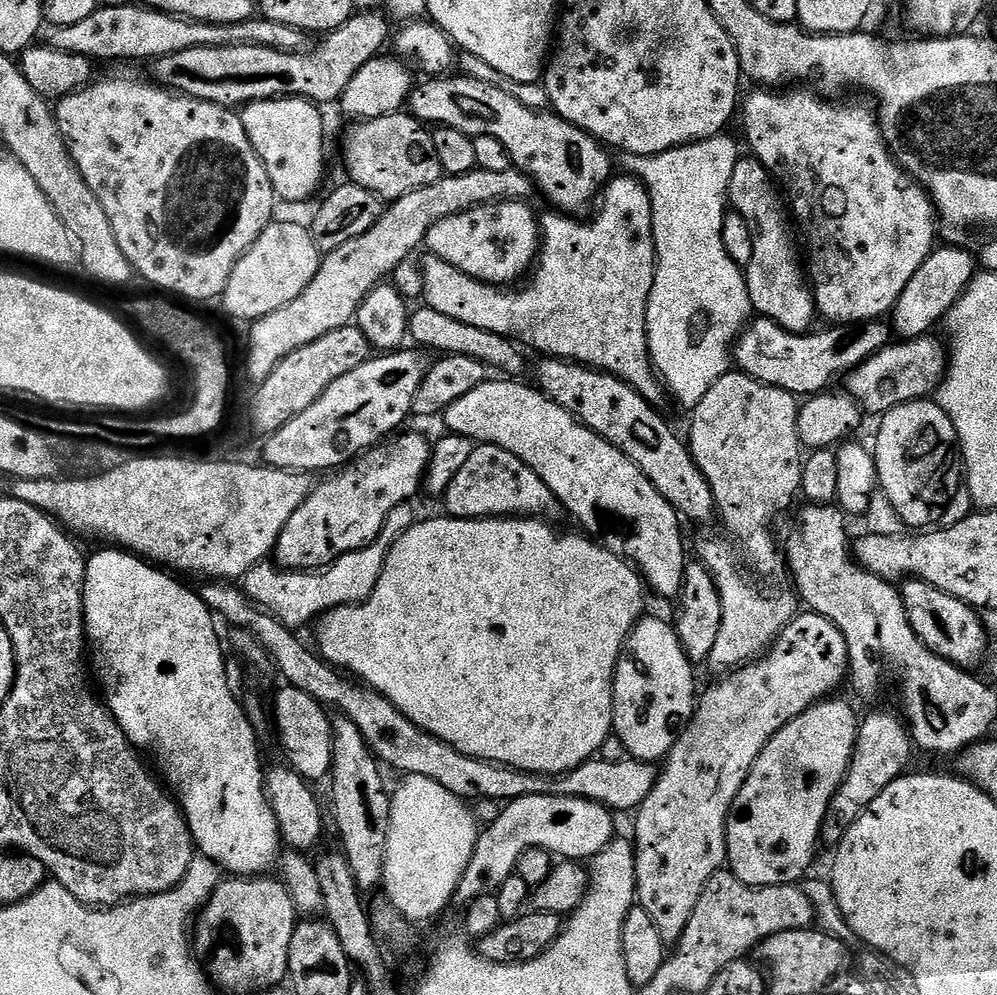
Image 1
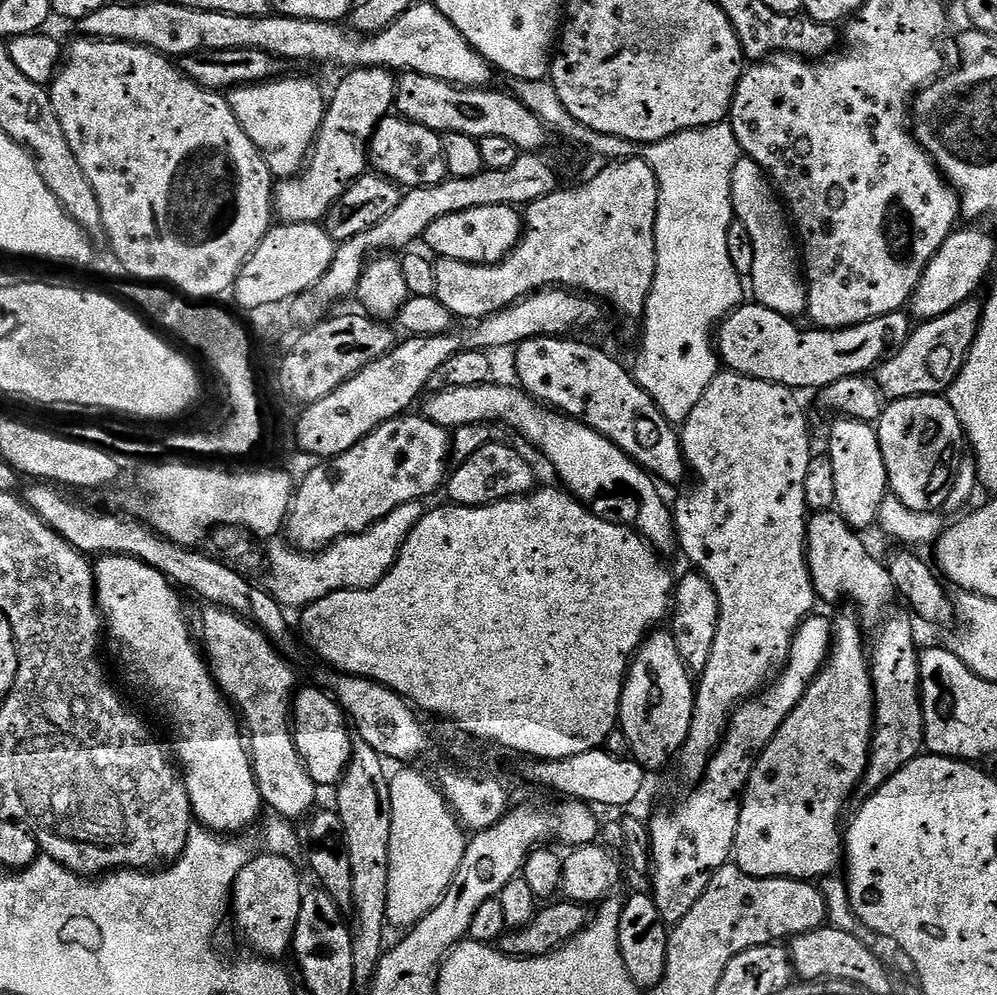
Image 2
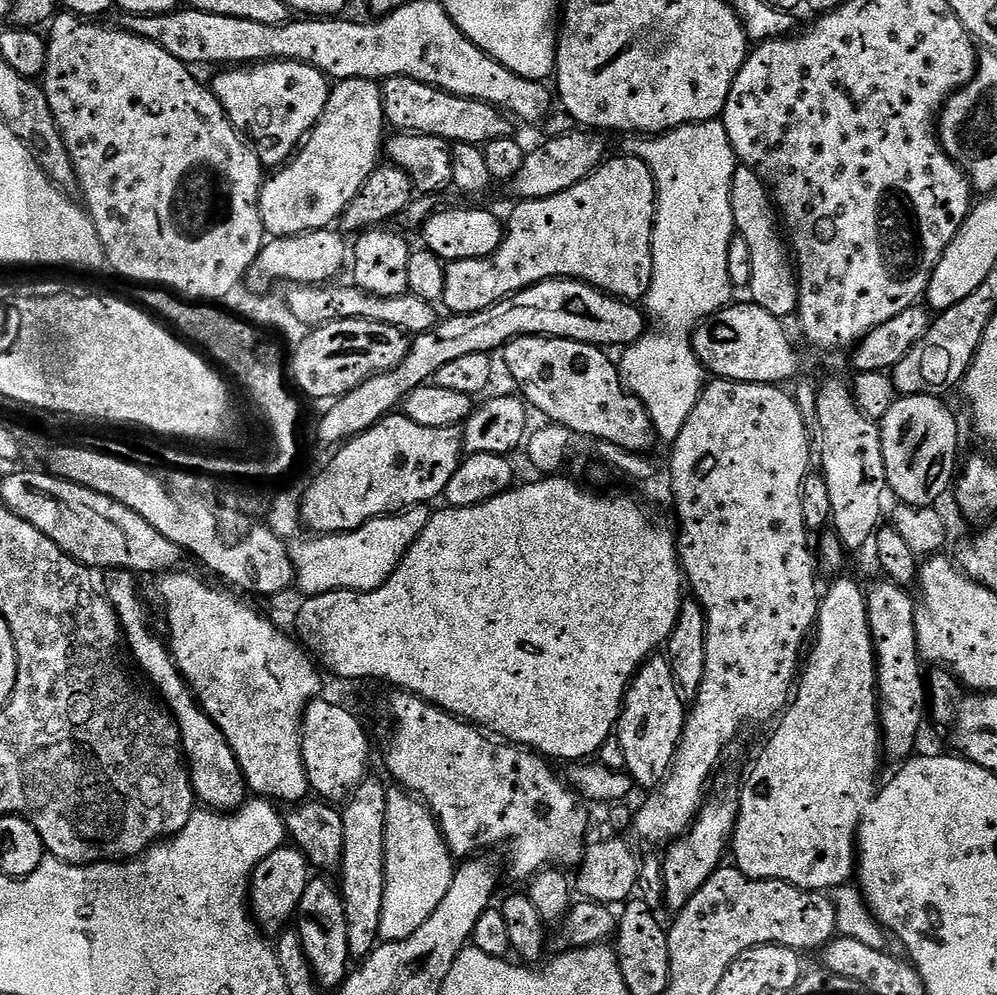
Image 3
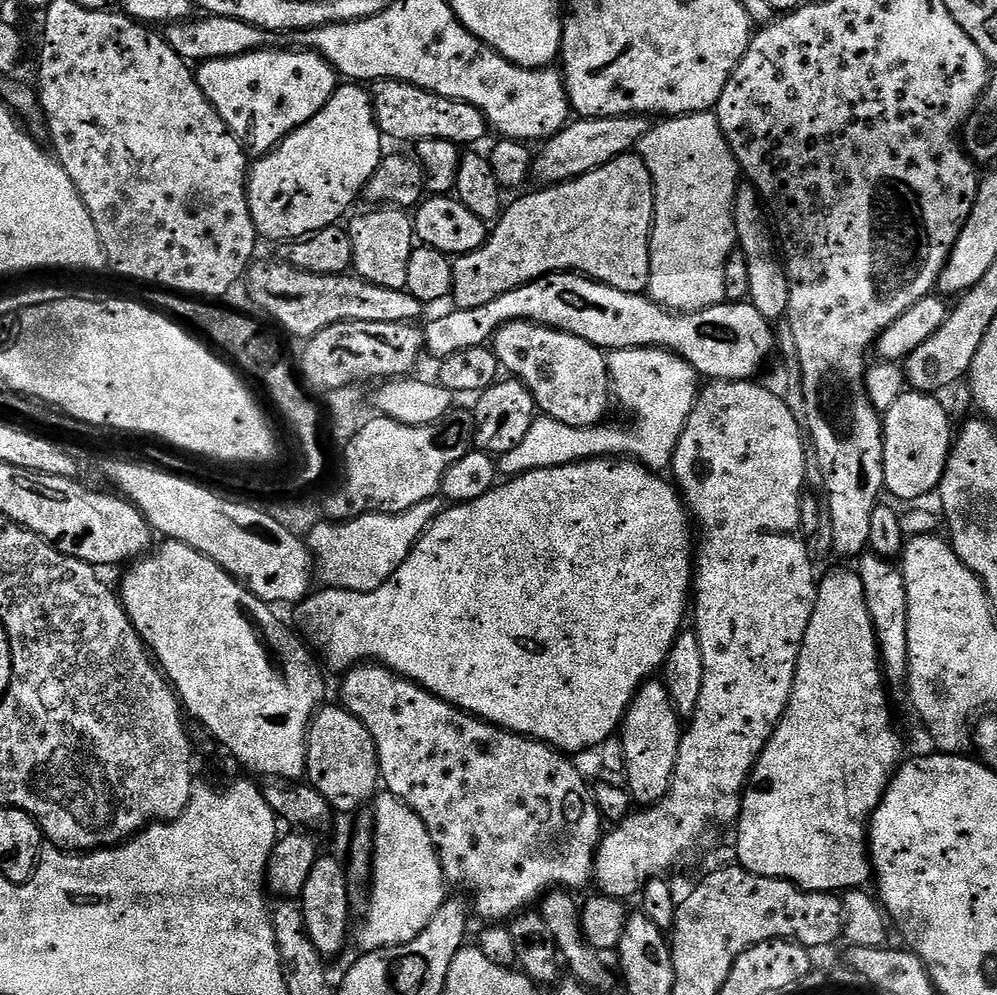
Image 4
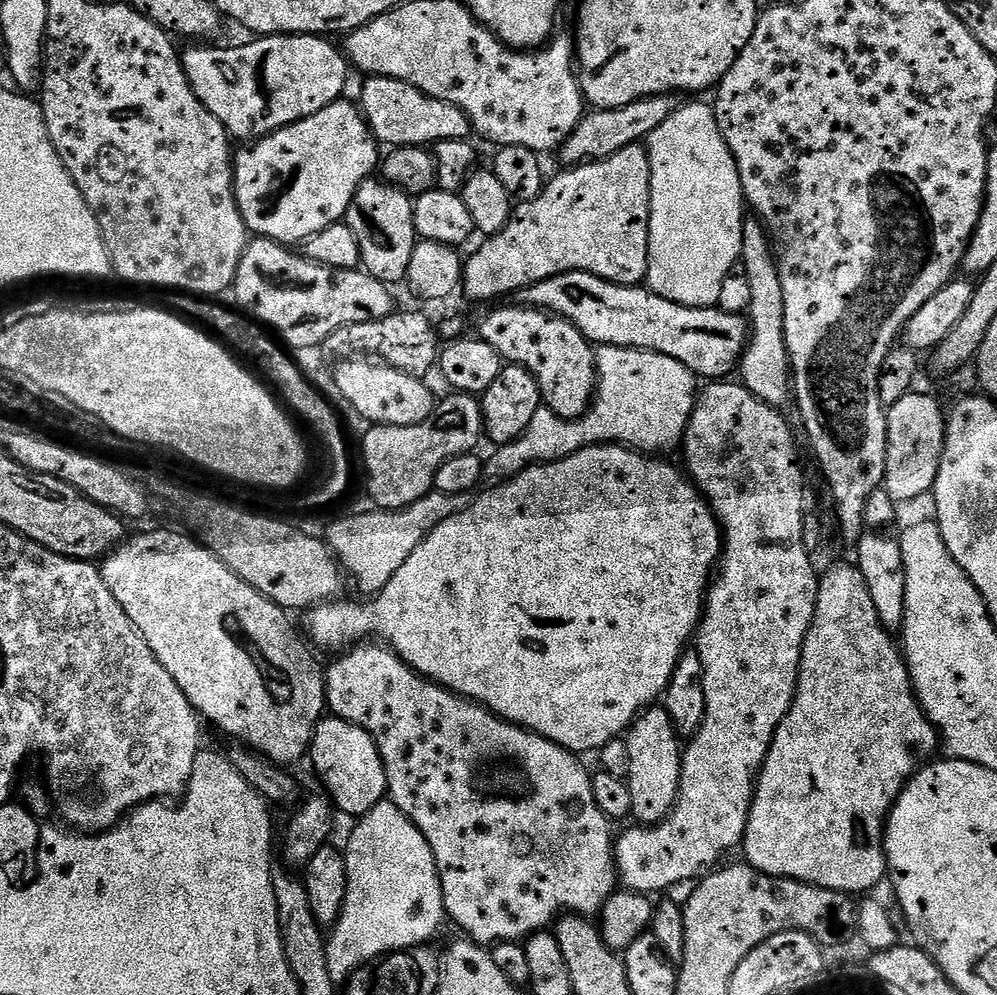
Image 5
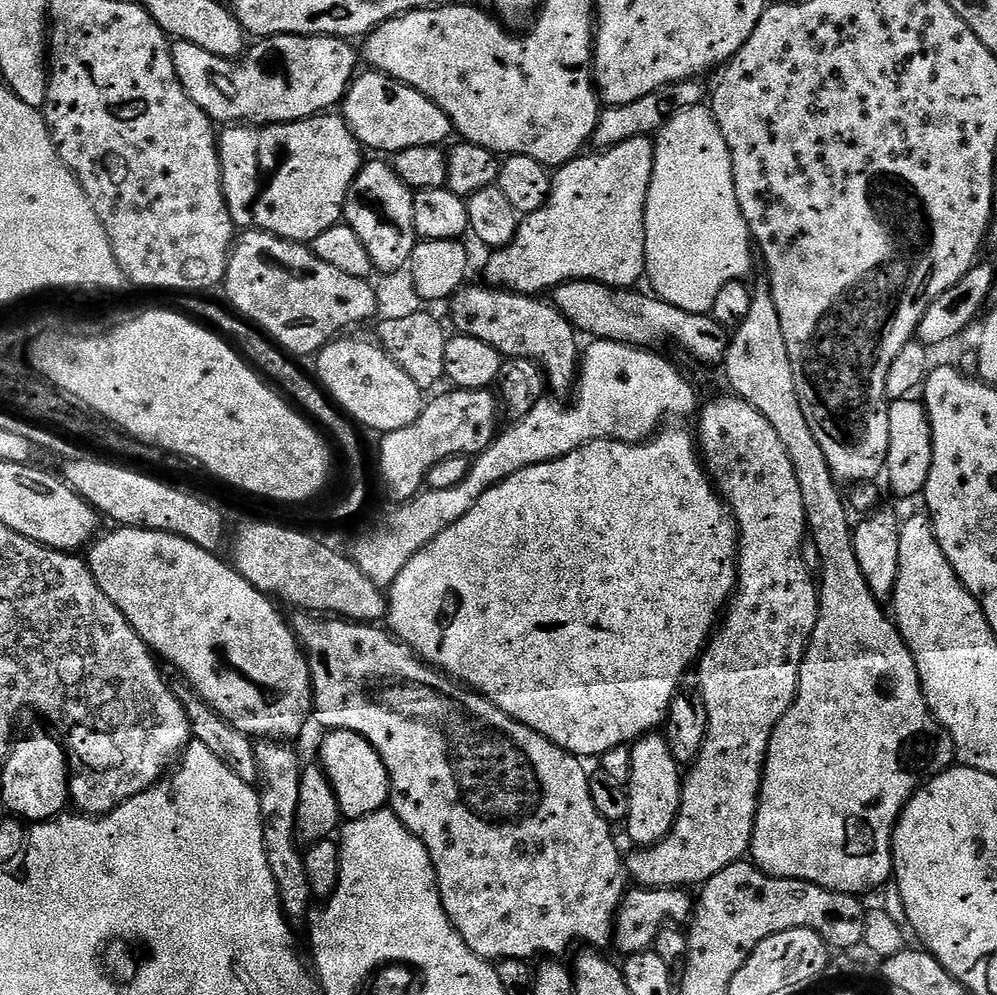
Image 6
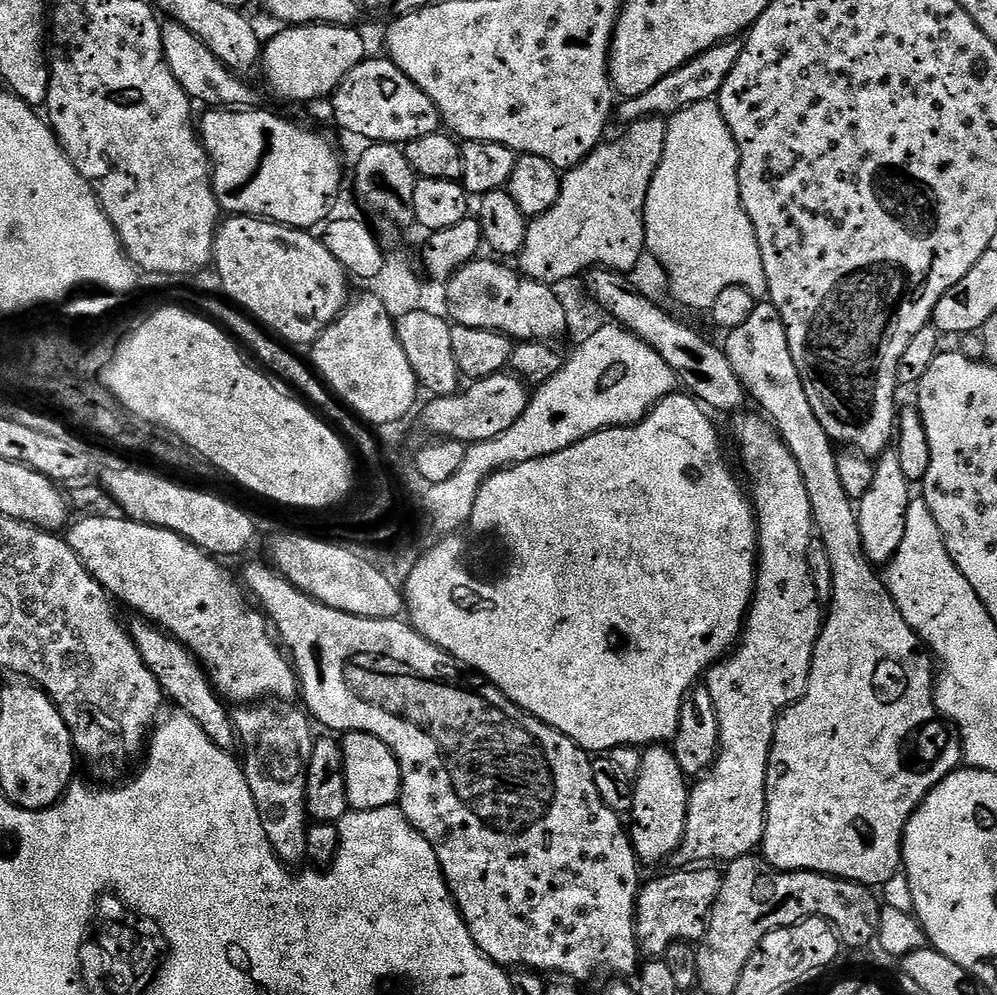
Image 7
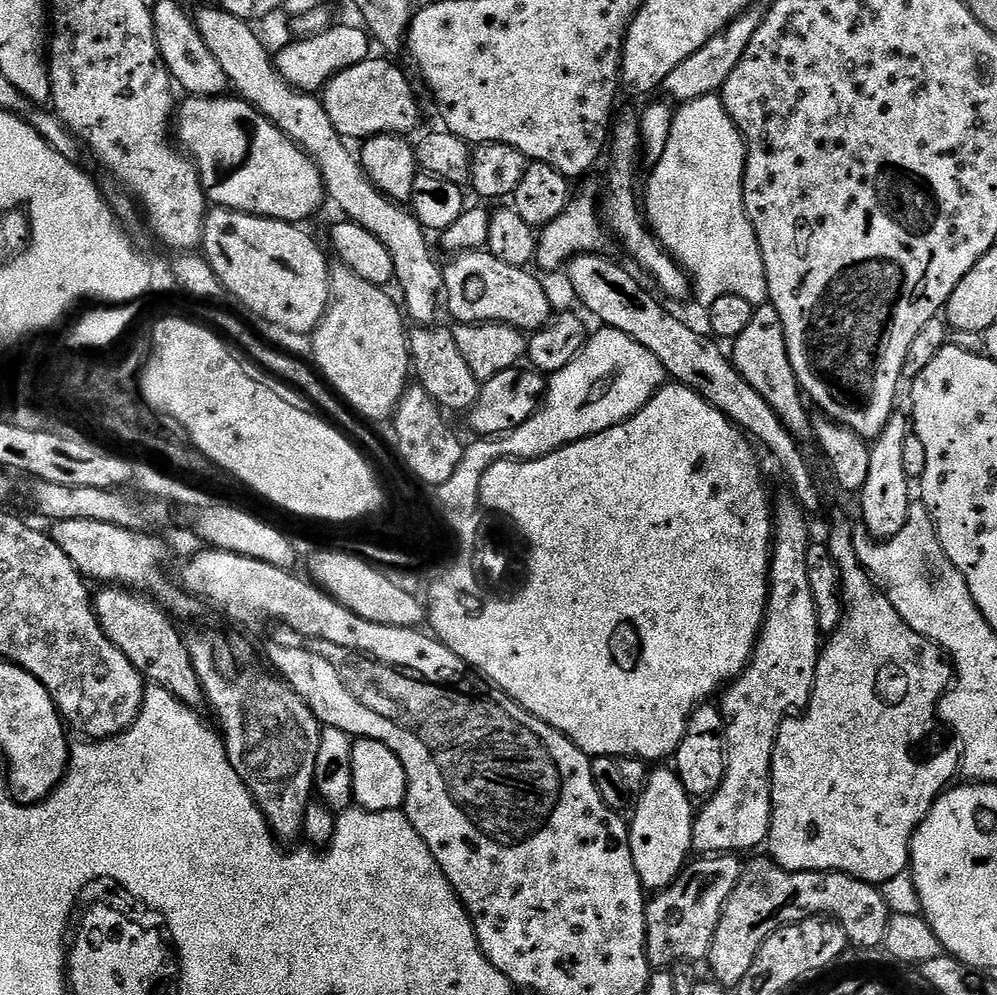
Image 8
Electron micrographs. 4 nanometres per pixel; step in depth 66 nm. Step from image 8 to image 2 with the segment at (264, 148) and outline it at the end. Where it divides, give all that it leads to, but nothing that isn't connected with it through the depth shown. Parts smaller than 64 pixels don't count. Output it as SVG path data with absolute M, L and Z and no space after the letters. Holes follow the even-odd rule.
M353 68L340 80L324 109L324 121L299 176L281 179L274 188L274 212L286 224L323 221L342 194L370 164L368 145L380 121L393 111L397 77L387 68Z

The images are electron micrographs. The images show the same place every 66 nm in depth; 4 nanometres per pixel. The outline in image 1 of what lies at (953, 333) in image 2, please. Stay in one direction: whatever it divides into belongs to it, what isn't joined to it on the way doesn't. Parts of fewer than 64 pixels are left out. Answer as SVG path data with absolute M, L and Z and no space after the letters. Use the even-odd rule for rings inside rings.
M935 335L916 336L912 340L889 343L878 349L873 356L866 358L847 373L846 391L860 403L865 413L873 412L876 418L894 410L911 400L931 397L944 381L950 363L950 348L947 343L935 340Z

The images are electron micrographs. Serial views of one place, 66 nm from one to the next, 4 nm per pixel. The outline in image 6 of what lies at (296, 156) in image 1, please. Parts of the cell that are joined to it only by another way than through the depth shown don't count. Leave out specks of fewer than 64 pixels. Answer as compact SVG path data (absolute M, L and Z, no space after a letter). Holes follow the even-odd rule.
M270 36L256 42L256 45L249 47L239 58L231 56L219 56L218 54L210 54L210 50L206 50L202 46L198 46L194 42L186 40L176 40L172 44L172 57L174 58L174 70L178 74L178 78L182 82L182 86L186 90L186 94L190 94L190 98L194 98L194 102L198 102L198 106L202 106L212 121L220 126L231 126L234 124L246 124L249 126L263 126L265 124L289 124L295 120L304 120L308 116L319 116L327 113L329 110L341 103L348 94L348 86L352 83L357 75L356 56L358 60L358 52L352 49L353 45L347 40L340 39L339 36Z

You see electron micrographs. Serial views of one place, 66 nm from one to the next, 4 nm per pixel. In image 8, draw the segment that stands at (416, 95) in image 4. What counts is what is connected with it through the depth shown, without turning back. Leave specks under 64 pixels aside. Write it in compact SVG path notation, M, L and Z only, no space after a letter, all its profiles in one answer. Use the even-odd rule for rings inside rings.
M369 58L342 70L324 85L322 103L334 130L349 141L363 142L369 136L407 137L420 124L416 92L407 74L388 60Z

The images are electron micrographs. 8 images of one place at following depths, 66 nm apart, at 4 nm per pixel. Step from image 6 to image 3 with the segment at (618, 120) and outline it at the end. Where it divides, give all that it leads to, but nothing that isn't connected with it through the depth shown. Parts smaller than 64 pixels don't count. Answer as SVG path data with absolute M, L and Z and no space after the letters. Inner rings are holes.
M575 130L561 136L548 136L545 144L529 151L522 162L522 170L514 174L510 188L517 201L550 198L554 194L562 194L562 190L570 190L570 186L578 186L591 176L601 164L605 163L603 135L592 130Z

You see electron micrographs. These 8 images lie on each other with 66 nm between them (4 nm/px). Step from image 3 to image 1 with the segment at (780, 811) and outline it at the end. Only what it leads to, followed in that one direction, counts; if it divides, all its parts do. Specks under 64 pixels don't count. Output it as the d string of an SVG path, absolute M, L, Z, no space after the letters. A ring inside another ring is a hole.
M825 698L819 703L812 705L812 707L807 708L802 714L798 714L798 718L794 718L786 726L782 726L782 730L778 730L778 734L774 734L774 738L770 738L770 742L762 750L762 754L758 754L758 762L754 762L754 766L750 770L750 774L738 794L738 798L732 803L732 815L728 818L728 855L726 857L726 864L738 879L750 886L796 884L803 881L806 876L804 871L811 866L812 859L816 856L816 847L821 847L820 831L824 825L826 812L830 806L830 802L834 798L834 794L838 790L838 786L846 778L848 767L852 761L854 742L860 729L860 720L858 719L858 715L856 716L855 710L846 701L836 699Z

